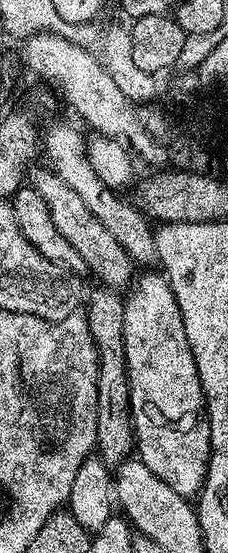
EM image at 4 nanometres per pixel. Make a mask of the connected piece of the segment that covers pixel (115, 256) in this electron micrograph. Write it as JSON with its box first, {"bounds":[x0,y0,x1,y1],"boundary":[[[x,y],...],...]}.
{"bounds":[29,165,136,288],"boundary":[[[45,165],[37,166],[29,171],[29,185],[40,196],[44,196],[44,204],[52,212],[54,227],[62,233],[62,238],[74,245],[83,263],[87,267],[90,265],[91,272],[102,278],[100,280],[105,285],[111,288],[129,287],[136,274],[136,263],[128,256],[128,252],[124,252],[124,248],[120,248],[116,236],[108,232],[108,228],[84,206],[84,200],[80,200],[80,196],[76,196],[76,192],[72,192],[72,188],[68,188],[58,174]]]}

